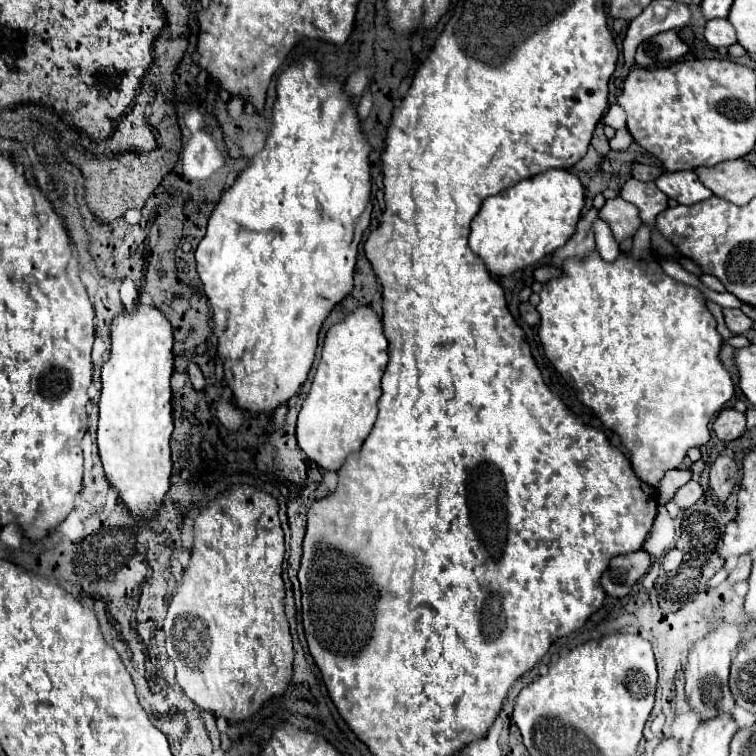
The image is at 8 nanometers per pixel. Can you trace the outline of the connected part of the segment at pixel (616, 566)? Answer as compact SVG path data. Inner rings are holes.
M636 551L628 555L618 555L610 561L610 567L602 575L602 587L612 597L626 597L630 587L646 575L650 567L650 555L646 551Z

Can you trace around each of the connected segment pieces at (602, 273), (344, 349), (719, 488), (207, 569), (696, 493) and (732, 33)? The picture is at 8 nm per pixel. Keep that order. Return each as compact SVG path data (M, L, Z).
M640 225L640 229L636 231L634 235L634 245L630 251L622 251L618 255L616 261L608 263L600 257L600 253L594 249L590 251L588 255L584 257L572 257L572 259L566 259L564 265L562 265L562 275L544 283L542 285L542 291L540 291L540 305L536 307L538 313L542 315L542 321L540 321L540 329L538 329L538 337L540 337L540 343L544 347L544 353L546 357L552 361L554 369L566 379L566 383L578 393L578 399L588 405L598 417L600 421L616 431L622 439L622 443L626 445L626 449L630 451L630 461L632 461L632 467L634 471L638 471L638 477L650 485L658 485L658 481L662 479L664 471L670 471L670 469L678 469L686 457L686 451L690 447L702 447L710 441L710 421L712 417L716 417L716 413L724 407L726 401L732 399L734 395L734 381L732 381L732 375L724 369L722 361L718 359L718 353L720 353L720 347L724 345L724 339L720 337L720 333L716 331L716 319L714 315L708 311L708 305L706 305L706 297L702 295L700 289L692 287L692 285L686 285L686 283L680 283L672 277L668 277L660 263L658 263L658 257L650 245L650 227L646 225Z
M360 305L328 329L322 357L296 425L300 449L320 467L336 471L350 453L360 451L376 421L376 401L386 363L388 341L382 333L382 319L370 305Z
M722 455L710 465L710 487L724 501L740 485L740 465L734 457Z
M234 485L212 499L194 521L194 545L178 593L164 619L166 649L176 665L176 681L202 711L242 721L268 699L282 695L292 679L292 635L284 615L284 531L278 519L278 501L256 487Z
M692 479L692 481L688 481L684 487L678 489L678 493L674 495L672 501L674 501L680 509L688 509L688 507L692 507L700 497L702 497L702 487L700 487L698 479Z
M712 19L706 23L706 41L712 47L730 47L734 45L736 39L736 29L730 25L728 19Z

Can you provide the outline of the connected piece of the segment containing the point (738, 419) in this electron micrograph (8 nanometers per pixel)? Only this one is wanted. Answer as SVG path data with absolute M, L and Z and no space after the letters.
M724 409L714 421L714 433L722 441L734 441L746 433L746 415L736 409Z

